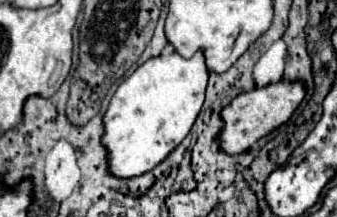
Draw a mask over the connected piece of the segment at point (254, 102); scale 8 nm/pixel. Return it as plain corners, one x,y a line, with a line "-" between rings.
286,81
272,83
270,87
256,87
248,93
238,95
220,111
220,119
224,121
224,125
218,133
220,149
226,151
228,155
248,151
250,145
254,145
260,137
264,137
278,125
286,123
290,119
290,115
296,111
296,107
302,103
304,95
306,95
306,91
304,91
302,83
286,83

